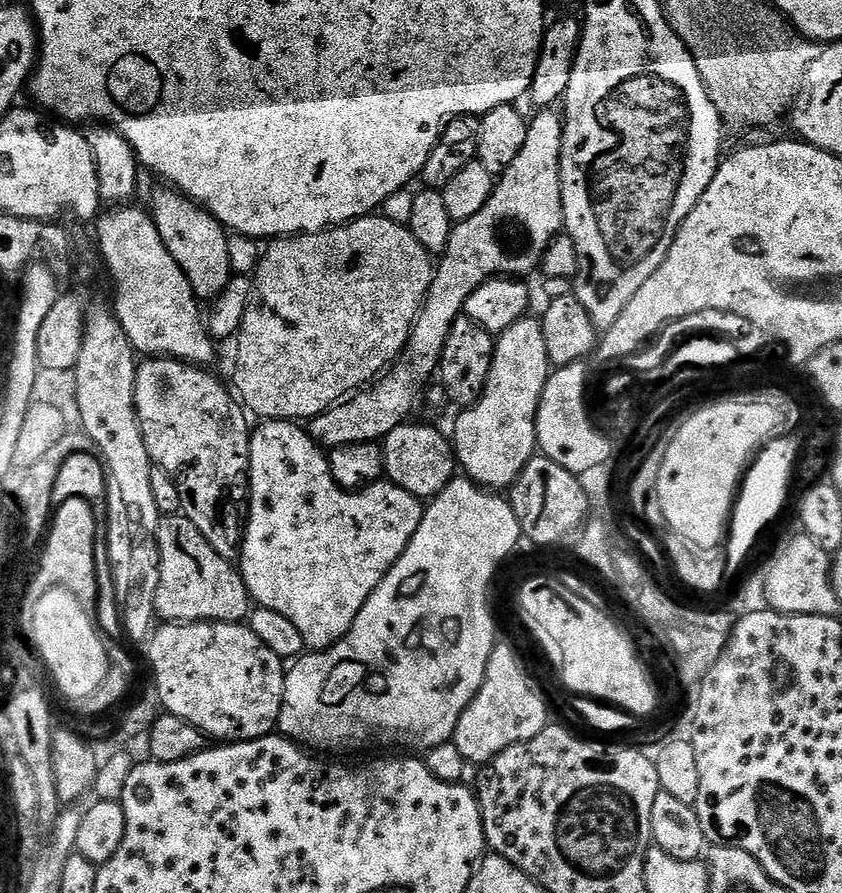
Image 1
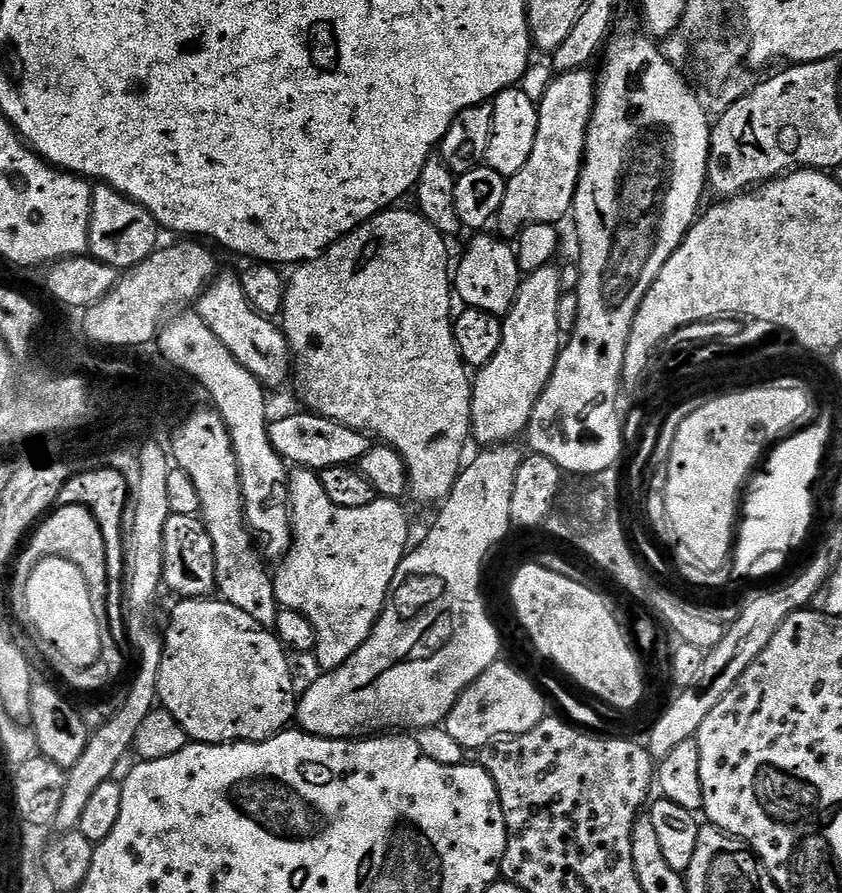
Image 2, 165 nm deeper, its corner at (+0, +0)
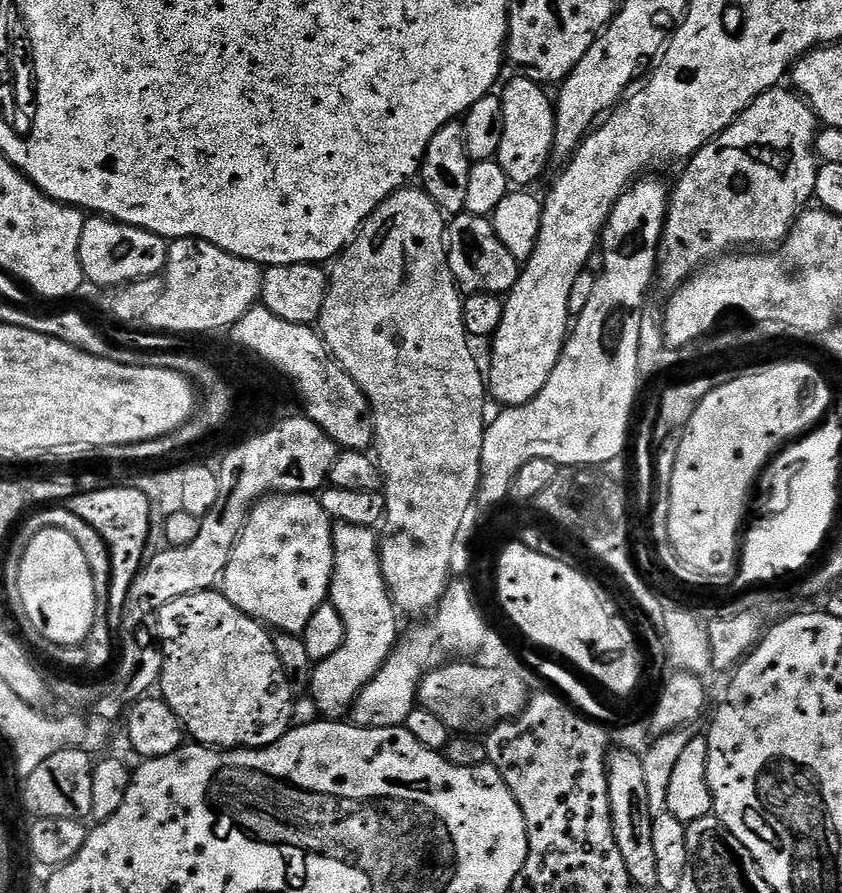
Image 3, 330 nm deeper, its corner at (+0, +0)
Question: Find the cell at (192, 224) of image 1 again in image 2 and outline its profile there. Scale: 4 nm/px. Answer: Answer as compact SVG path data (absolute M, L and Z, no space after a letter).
M221 271L205 288L199 300L195 301L194 312L202 318L202 322L206 322L206 326L210 326L210 330L214 330L222 346L226 346L226 350L234 354L239 364L246 366L250 374L259 378L265 389L280 388L287 382L291 372L293 375L293 365L292 368L288 365L290 349L283 328L252 307L248 295L244 293L243 279L239 275Z

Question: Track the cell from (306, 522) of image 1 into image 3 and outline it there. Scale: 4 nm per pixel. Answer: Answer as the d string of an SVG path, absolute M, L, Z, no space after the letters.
M336 524L332 530L334 570L330 602L342 616L344 641L330 658L319 661L312 672L312 696L321 717L340 718L353 707L360 691L378 674L398 643L396 616L398 609L392 602L380 569L380 546L373 529L349 524Z

